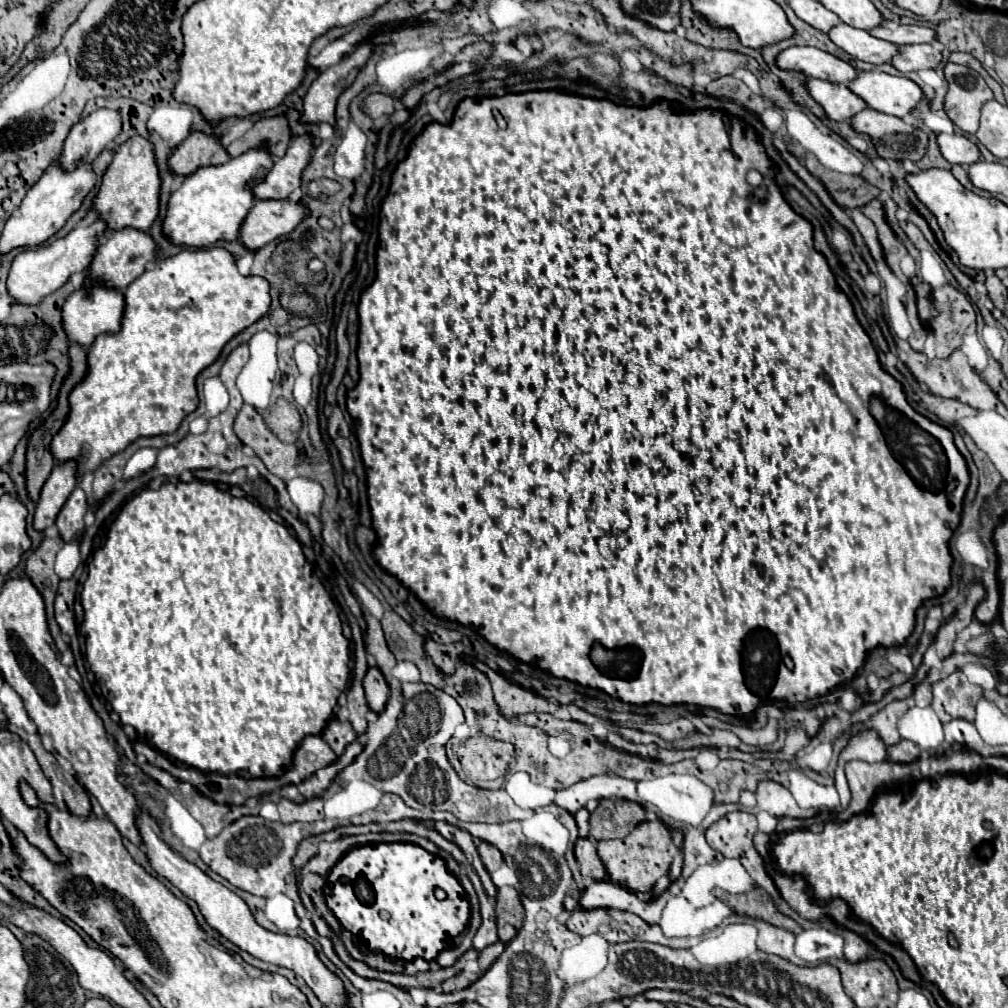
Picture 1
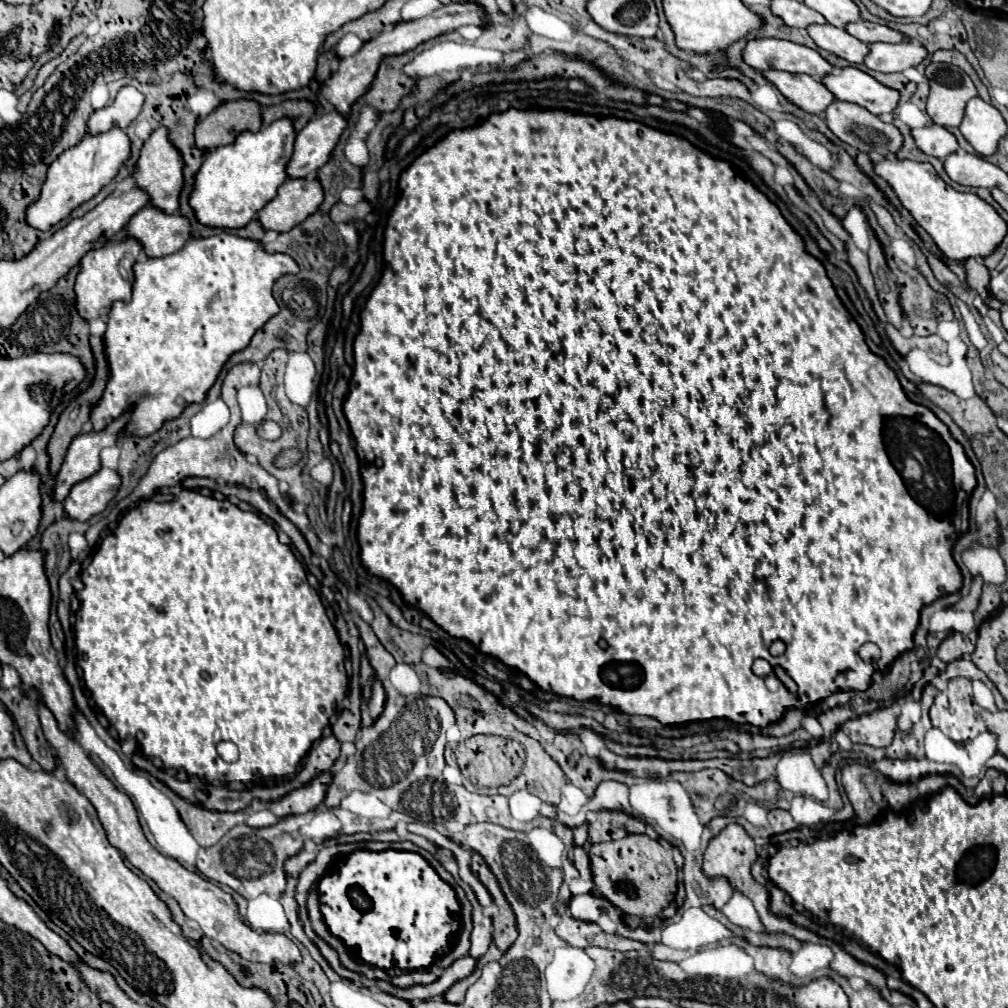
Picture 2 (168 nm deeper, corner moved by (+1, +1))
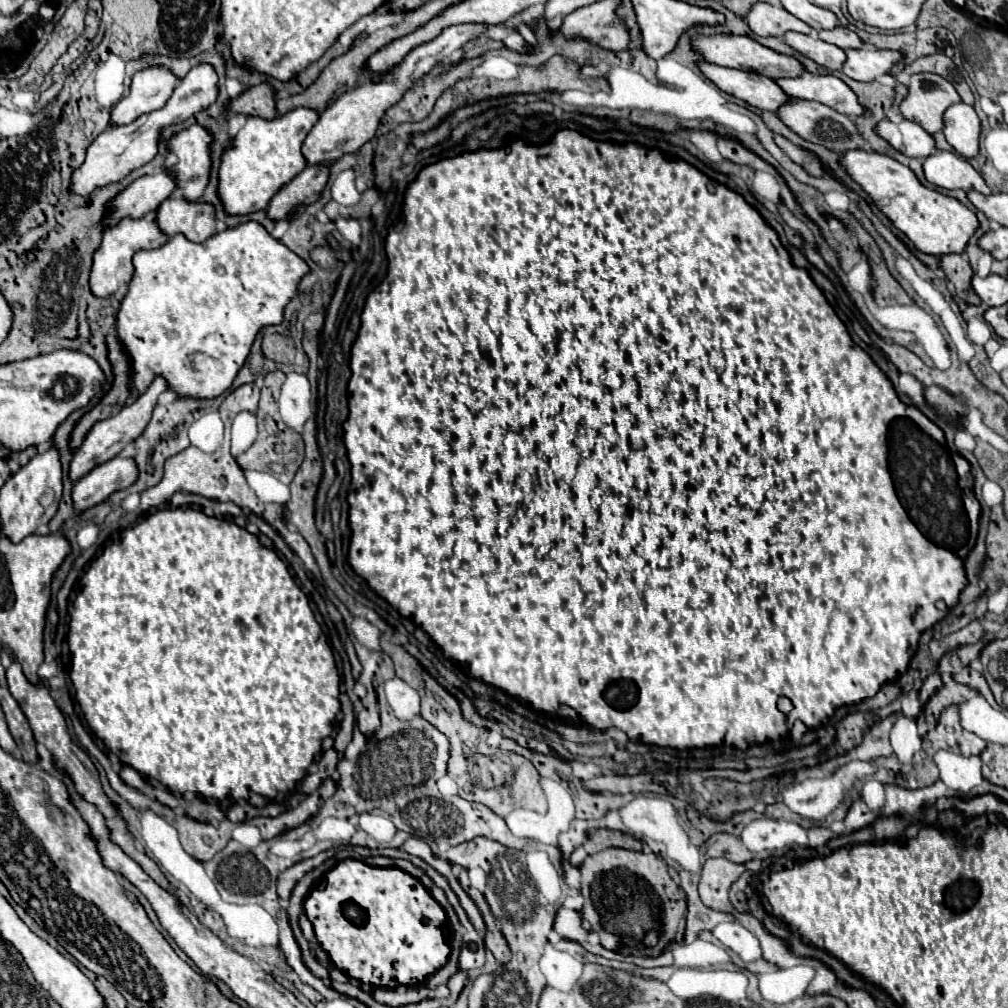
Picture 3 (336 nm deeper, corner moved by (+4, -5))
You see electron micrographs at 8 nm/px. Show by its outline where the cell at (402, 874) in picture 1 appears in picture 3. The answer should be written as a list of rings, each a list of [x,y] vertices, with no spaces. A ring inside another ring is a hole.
[[[345,859],[345,861],[339,861],[327,875],[325,875],[325,881],[321,881],[317,887],[313,887],[313,891],[309,893],[307,901],[305,901],[305,913],[309,917],[309,921],[313,923],[313,929],[315,929],[315,937],[317,941],[321,943],[321,947],[329,953],[331,961],[335,963],[337,969],[345,971],[349,977],[357,979],[357,981],[363,981],[363,983],[369,983],[369,985],[419,985],[427,979],[427,975],[433,975],[437,969],[441,969],[445,963],[447,963],[447,957],[451,953],[451,947],[443,935],[443,925],[447,925],[447,915],[443,911],[443,907],[431,897],[431,893],[423,887],[423,883],[419,879],[415,879],[413,875],[409,875],[407,871],[403,869],[397,869],[397,867],[371,867],[359,859]]]

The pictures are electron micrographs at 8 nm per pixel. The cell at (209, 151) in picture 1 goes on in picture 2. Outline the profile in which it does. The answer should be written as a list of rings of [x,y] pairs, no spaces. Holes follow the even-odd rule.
[[[250,99],[228,101],[228,103],[222,103],[220,107],[216,107],[208,117],[204,117],[204,119],[198,121],[198,127],[196,127],[196,145],[200,149],[210,151],[210,149],[234,143],[236,135],[240,131],[244,131],[244,129],[258,131],[260,127],[262,127],[262,107],[256,101],[250,101]]]

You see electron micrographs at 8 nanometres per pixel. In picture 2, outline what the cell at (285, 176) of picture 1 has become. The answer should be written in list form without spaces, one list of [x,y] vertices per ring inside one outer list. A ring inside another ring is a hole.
[[[334,109],[326,111],[326,115],[314,117],[296,137],[294,155],[286,169],[288,177],[316,175],[318,169],[330,159],[346,125],[348,119]]]

